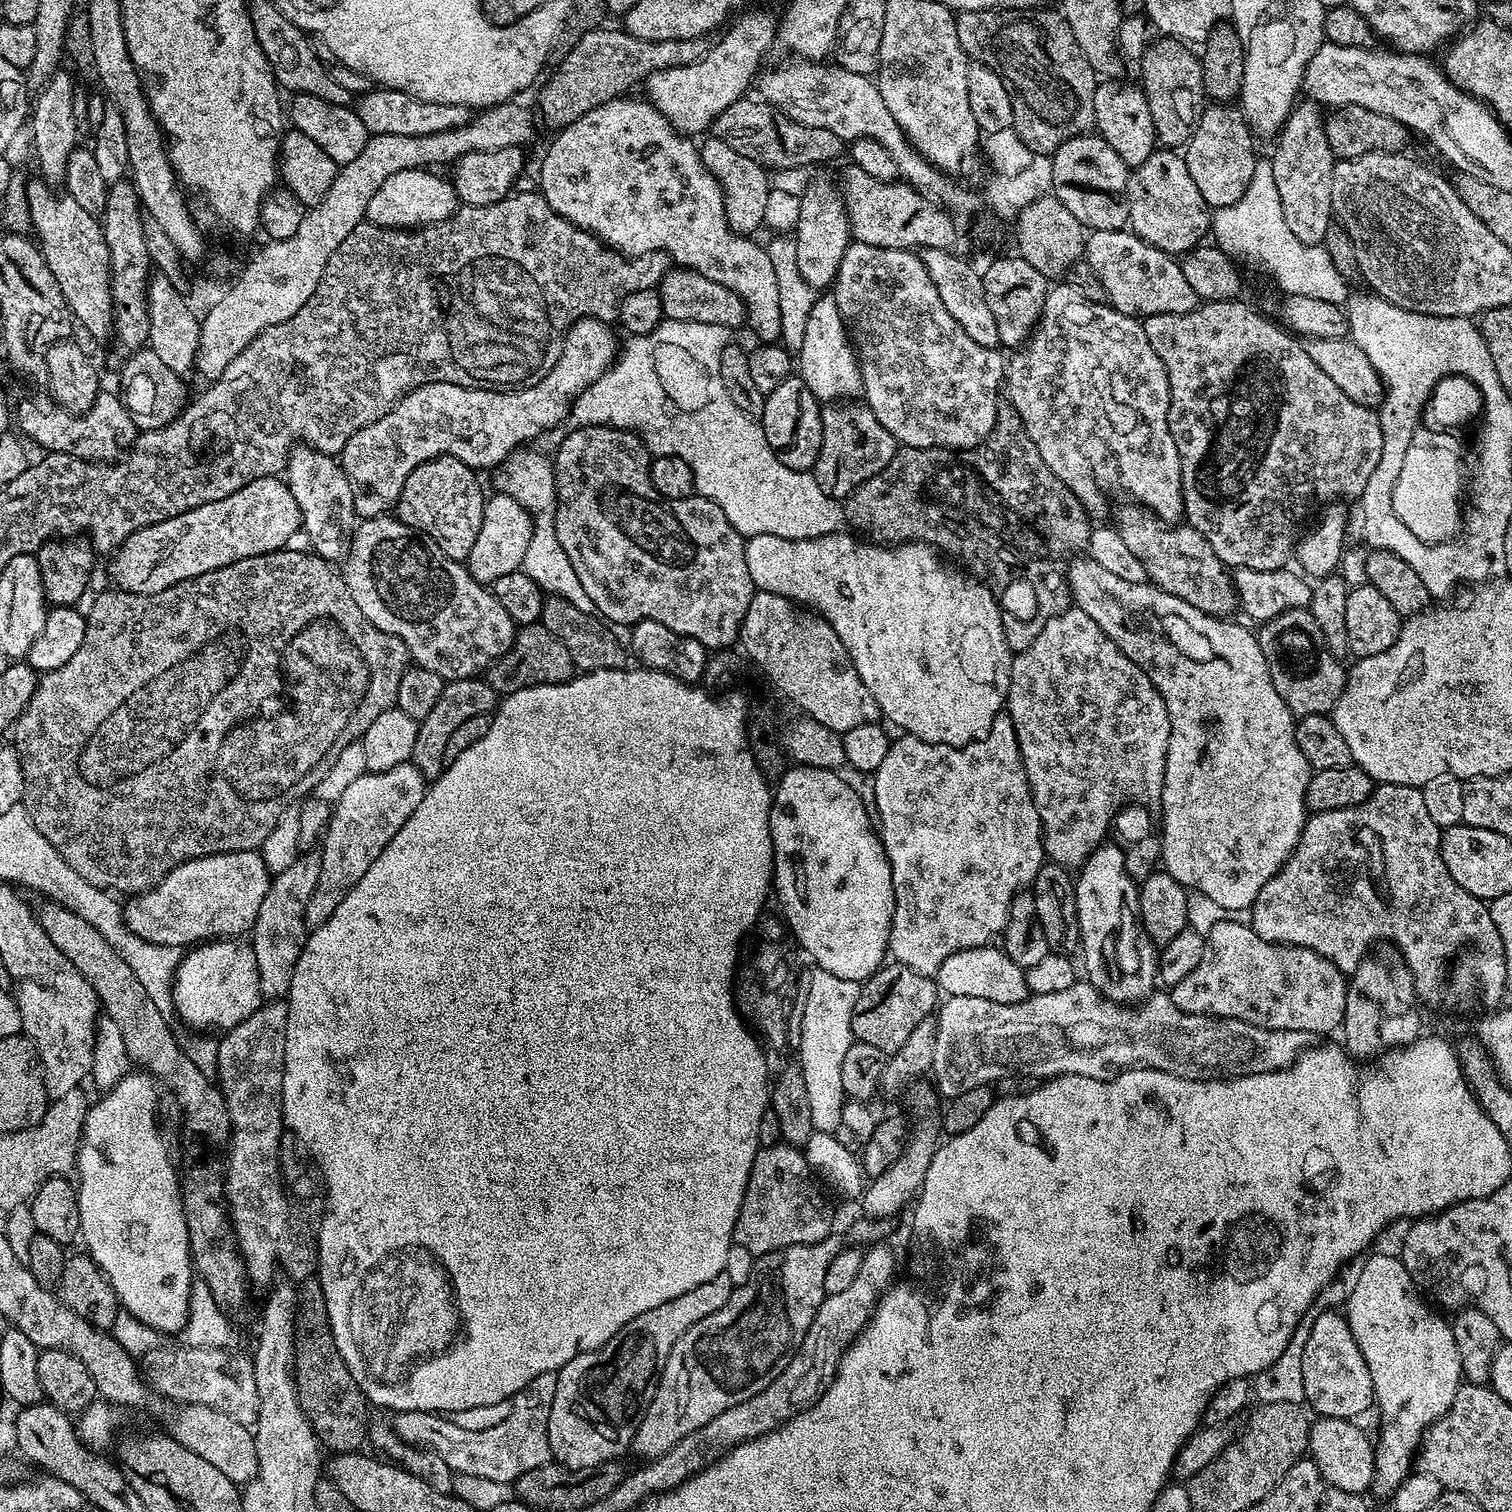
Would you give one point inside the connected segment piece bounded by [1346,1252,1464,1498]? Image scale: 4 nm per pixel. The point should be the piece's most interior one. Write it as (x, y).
(1409, 1349)

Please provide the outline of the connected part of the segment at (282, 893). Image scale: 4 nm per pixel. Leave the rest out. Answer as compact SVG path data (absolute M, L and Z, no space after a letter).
M319 849L297 855L290 867L273 877L272 887L262 900L250 942L258 961L260 993L265 999L279 999L287 995L294 966L307 940L305 908L309 904L311 894L314 894L321 870L322 858Z

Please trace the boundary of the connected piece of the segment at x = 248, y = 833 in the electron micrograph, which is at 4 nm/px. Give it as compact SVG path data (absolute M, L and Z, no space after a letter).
M281 550L279 552L271 552L265 556L255 556L254 558L242 558L238 562L228 564L224 568L219 568L213 572L207 572L201 576L195 576L193 580L183 580L174 586L170 586L166 590L162 590L158 594L150 594L149 596L139 596L133 592L122 592L119 590L111 590L112 592L104 592L92 604L92 609L87 609L86 619L86 638L82 642L82 646L78 650L78 654L74 654L74 658L70 658L70 662L66 662L66 666L58 666L58 670L43 673L39 677L36 690L33 697L28 702L28 706L20 719L14 725L14 735L16 741L14 747L20 753L20 761L22 762L22 778L24 779L24 799L22 801L24 808L28 811L29 818L34 826L41 832L42 837L62 856L75 873L80 874L87 882L92 883L98 888L111 890L113 893L132 892L128 894L143 894L148 892L162 878L166 878L166 874L170 874L170 870L174 870L180 864L185 864L187 860L194 858L202 858L210 854L222 854L223 852L255 852L265 842L269 834L274 830L274 826L282 819L285 813L282 811L282 792L308 768L316 762L318 756L330 756L330 750L338 748L334 744L336 734L343 728L343 724L347 723L350 714L356 709L358 702L365 695L366 690L366 666L364 661L355 652L344 652L325 659L318 667L313 668L310 659L304 657L304 645L309 639L311 628L314 626L333 626L342 620L339 612L302 612L300 608L300 586L306 590L308 584L302 582L306 578L318 578L322 580L322 584L328 580L326 578L326 565L329 563L322 557L304 552L288 552L289 550Z

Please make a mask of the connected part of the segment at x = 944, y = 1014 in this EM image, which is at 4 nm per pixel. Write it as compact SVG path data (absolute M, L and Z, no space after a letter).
M1075 982L1058 993L1032 994L1014 1005L1002 1005L986 998L947 997L934 1016L936 1041L930 1076L937 1093L944 1098L957 1096L962 1090L974 1090L974 1086L995 1085L1007 1076L1081 1076L1112 1080L1117 1072L1137 1066L1162 1070L1187 1080L1249 1076L1286 1069L1314 1044L1313 1033L1302 1030L1266 1030L1241 1020L1186 1014L1174 1006L1171 995L1164 990L1146 997L1137 1008L1123 1008L1107 1000L1105 993L1091 982L1083 983Z

